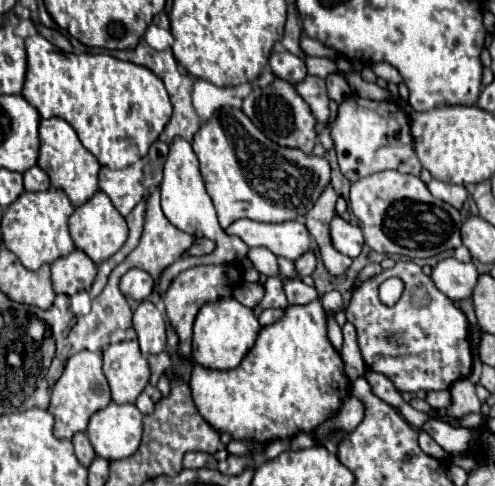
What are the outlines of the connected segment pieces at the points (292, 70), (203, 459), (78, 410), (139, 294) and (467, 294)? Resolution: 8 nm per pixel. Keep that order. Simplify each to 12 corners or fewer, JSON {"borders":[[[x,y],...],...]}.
{"borders":[[[291,52],[271,54],[275,78],[299,84],[307,76],[305,62]],[[187,452],[183,468],[217,468],[207,452]],[[77,352],[55,382],[53,434],[73,438],[111,402],[101,354]],[[131,268],[119,282],[121,292],[137,302],[153,290],[145,270]],[[455,258],[441,260],[431,274],[451,300],[471,298],[479,272]]]}

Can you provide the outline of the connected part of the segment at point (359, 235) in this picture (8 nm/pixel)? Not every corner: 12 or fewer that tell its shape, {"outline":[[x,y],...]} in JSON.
{"outline":[[335,216],[329,224],[331,244],[357,258],[365,244],[359,226]]}

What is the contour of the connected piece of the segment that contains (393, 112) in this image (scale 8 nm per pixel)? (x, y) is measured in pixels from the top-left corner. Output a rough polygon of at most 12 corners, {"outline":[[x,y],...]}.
{"outline":[[349,94],[331,138],[351,182],[415,176],[409,118],[391,100]]}

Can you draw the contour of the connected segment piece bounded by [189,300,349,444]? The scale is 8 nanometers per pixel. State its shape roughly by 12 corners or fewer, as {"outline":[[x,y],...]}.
{"outline":[[319,300],[237,368],[195,364],[199,414],[235,440],[315,432],[349,394]]}

